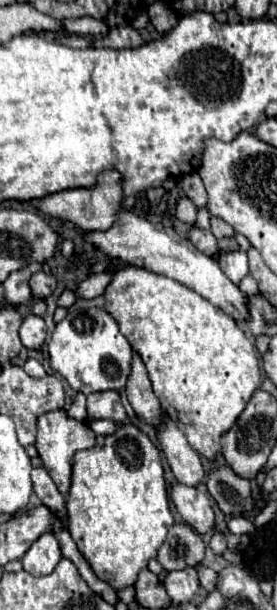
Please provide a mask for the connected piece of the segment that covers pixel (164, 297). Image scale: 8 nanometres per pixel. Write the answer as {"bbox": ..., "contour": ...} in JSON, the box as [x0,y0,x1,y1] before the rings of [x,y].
{"bbox":[105,267,261,461],"contour":[[[137,267],[109,269],[113,271],[113,281],[105,289],[105,311],[111,313],[121,333],[141,355],[153,383],[153,393],[165,413],[179,425],[189,445],[199,455],[215,461],[217,455],[221,455],[221,437],[237,423],[251,395],[261,387],[261,369],[253,341],[237,327],[233,317],[173,279]]]}

